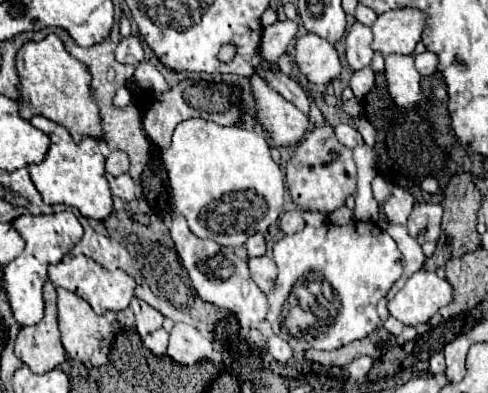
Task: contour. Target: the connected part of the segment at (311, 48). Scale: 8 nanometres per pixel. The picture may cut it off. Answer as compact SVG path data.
M307 33L297 39L295 45L295 63L309 83L325 85L335 79L341 71L335 45L325 39Z

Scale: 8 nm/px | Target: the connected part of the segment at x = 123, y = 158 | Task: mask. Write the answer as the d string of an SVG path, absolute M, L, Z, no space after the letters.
M121 149L111 151L105 157L105 171L109 175L123 175L123 173L127 173L129 171L129 157L127 157L127 153L123 153Z

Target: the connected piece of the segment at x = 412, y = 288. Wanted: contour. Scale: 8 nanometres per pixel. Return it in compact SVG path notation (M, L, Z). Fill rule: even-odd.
M431 271L413 273L405 287L387 301L389 313L403 325L427 323L443 305L451 301L451 285Z

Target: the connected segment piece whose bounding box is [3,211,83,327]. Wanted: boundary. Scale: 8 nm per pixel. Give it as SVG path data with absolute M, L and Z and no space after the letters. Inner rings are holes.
M63 211L51 215L21 215L13 221L13 229L23 237L25 249L17 259L3 267L3 289L7 293L15 321L25 327L35 325L43 317L45 303L41 297L41 289L47 281L47 265L59 263L63 255L81 241L83 227L71 211Z

